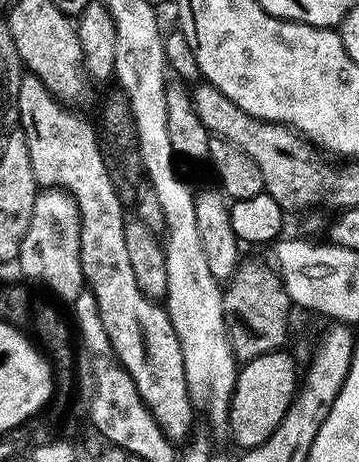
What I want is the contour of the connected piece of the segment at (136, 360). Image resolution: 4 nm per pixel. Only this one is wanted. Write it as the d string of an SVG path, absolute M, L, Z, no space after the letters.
M24 73L17 88L18 129L25 132L25 140L29 144L29 164L33 164L33 176L36 183L43 188L64 190L79 209L81 226L81 268L86 285L97 300L97 308L101 312L101 324L105 324L105 332L115 349L115 355L121 364L133 376L133 384L137 384L137 392L141 392L141 400L149 408L149 412L157 420L157 424L172 442L179 444L192 433L193 401L186 384L185 360L182 358L181 344L178 343L177 332L166 309L158 301L147 298L138 288L133 276L132 265L129 264L128 249L125 248L125 203L114 190L105 160L99 149L97 130L79 114L71 111L68 103L55 97L36 74Z

